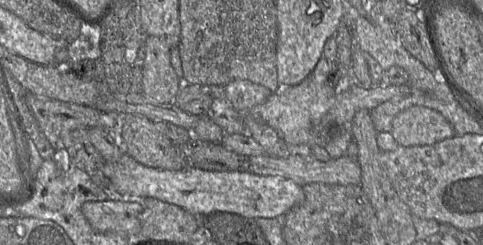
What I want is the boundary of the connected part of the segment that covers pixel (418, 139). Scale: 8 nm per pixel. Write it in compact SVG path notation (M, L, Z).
M412 106L398 113L392 121L391 134L403 147L432 145L455 136L441 113L424 106Z

